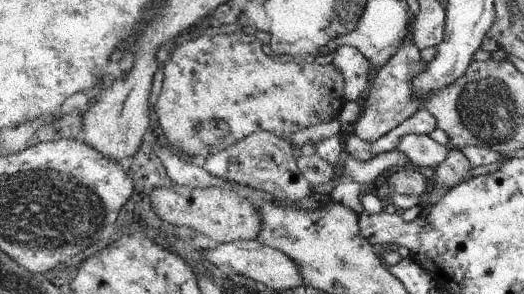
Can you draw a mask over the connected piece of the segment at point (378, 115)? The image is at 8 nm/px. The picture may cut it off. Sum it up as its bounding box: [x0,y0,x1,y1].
[354,42,427,142]

